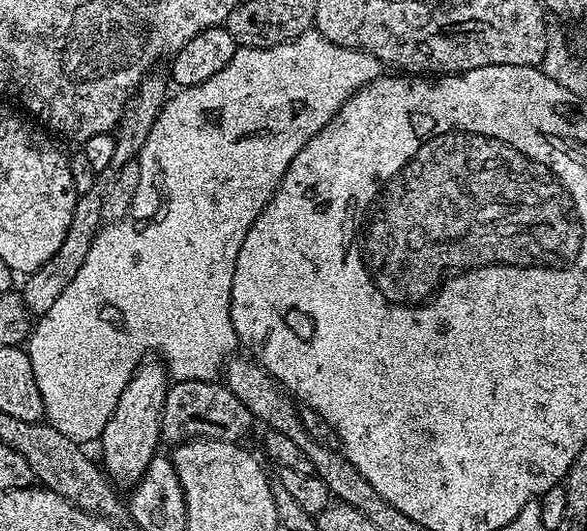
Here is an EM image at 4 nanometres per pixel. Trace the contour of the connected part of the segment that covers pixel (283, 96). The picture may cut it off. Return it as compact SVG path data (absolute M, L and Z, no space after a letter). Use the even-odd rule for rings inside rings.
M314 30L301 34L295 40L278 44L272 48L236 47L233 58L229 58L229 66L225 70L217 70L213 78L205 78L197 86L179 88L176 96L166 101L161 114L157 114L157 122L153 122L153 130L149 130L149 138L145 138L145 146L139 151L141 166L141 183L137 185L137 194L133 194L133 206L119 220L104 223L99 229L97 238L93 238L93 246L85 257L81 270L77 270L77 278L65 286L61 298L53 302L53 307L44 316L34 321L25 351L31 359L33 378L37 378L37 390L41 390L41 402L46 423L53 425L65 438L74 440L76 444L86 445L86 440L98 441L105 430L105 422L113 418L113 410L117 410L117 398L121 398L121 390L133 378L133 374L143 363L147 352L152 348L154 355L165 365L170 379L177 380L214 380L220 379L228 360L237 352L237 341L231 317L231 291L233 290L233 270L237 266L237 254L241 254L241 242L245 242L245 234L249 234L249 226L257 222L261 210L273 198L281 178L285 178L285 170L289 170L289 162L297 158L305 142L313 138L337 114L344 102L357 90L361 90L369 82L379 79L381 65L373 54L362 52L360 48L346 48L340 44L329 42L321 33Z

